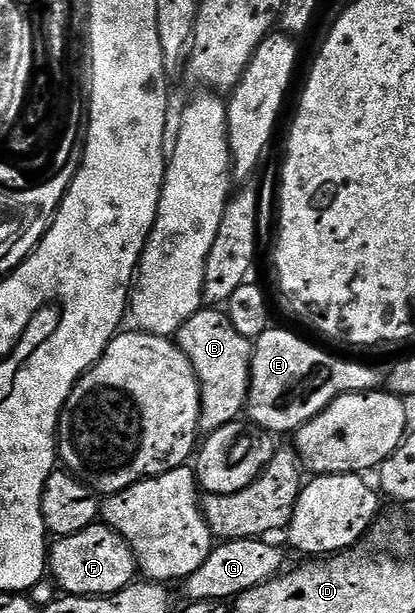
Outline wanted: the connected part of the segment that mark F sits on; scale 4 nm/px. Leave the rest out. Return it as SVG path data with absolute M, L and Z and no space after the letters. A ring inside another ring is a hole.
M96 523L77 535L58 538L49 549L49 573L64 594L73 597L112 597L137 577L135 556L129 543L105 524Z

